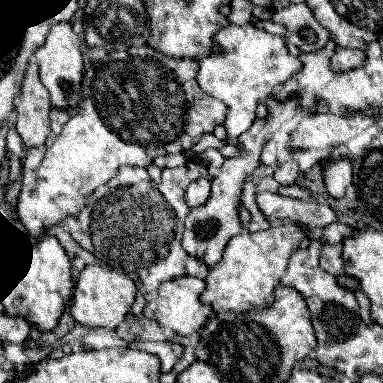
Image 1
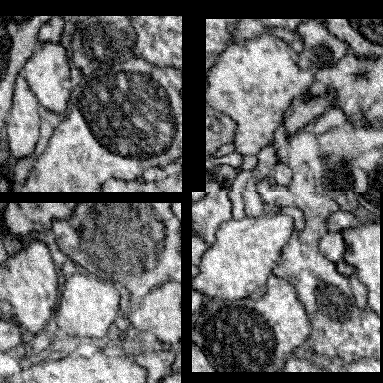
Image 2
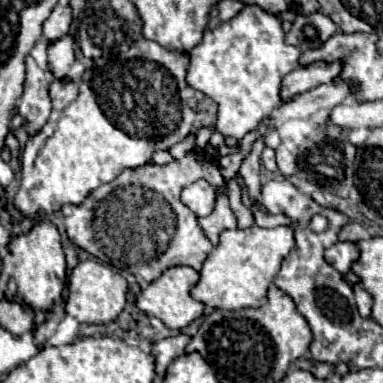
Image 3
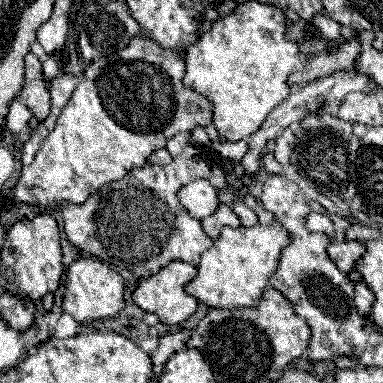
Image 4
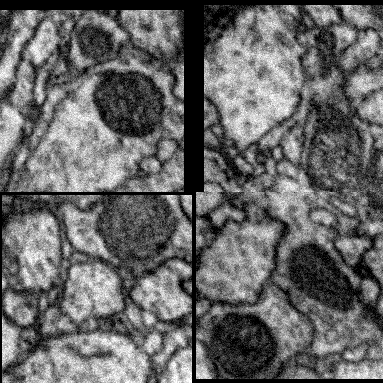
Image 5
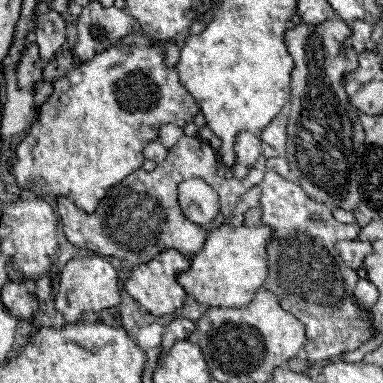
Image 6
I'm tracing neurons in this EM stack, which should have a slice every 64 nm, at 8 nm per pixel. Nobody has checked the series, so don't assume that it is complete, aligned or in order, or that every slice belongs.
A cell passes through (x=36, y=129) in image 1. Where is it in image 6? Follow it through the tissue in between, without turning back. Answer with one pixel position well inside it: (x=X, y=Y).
(x=30, y=69)

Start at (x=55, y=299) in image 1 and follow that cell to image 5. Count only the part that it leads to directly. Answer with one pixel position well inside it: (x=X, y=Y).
(x=31, y=243)

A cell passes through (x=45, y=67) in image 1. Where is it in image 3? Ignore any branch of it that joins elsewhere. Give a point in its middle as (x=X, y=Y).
(x=61, y=53)

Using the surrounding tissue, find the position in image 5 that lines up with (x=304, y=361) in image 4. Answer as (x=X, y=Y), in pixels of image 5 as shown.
(x=308, y=356)

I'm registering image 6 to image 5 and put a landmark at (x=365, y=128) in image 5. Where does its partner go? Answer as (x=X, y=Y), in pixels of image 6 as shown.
(x=353, y=123)

